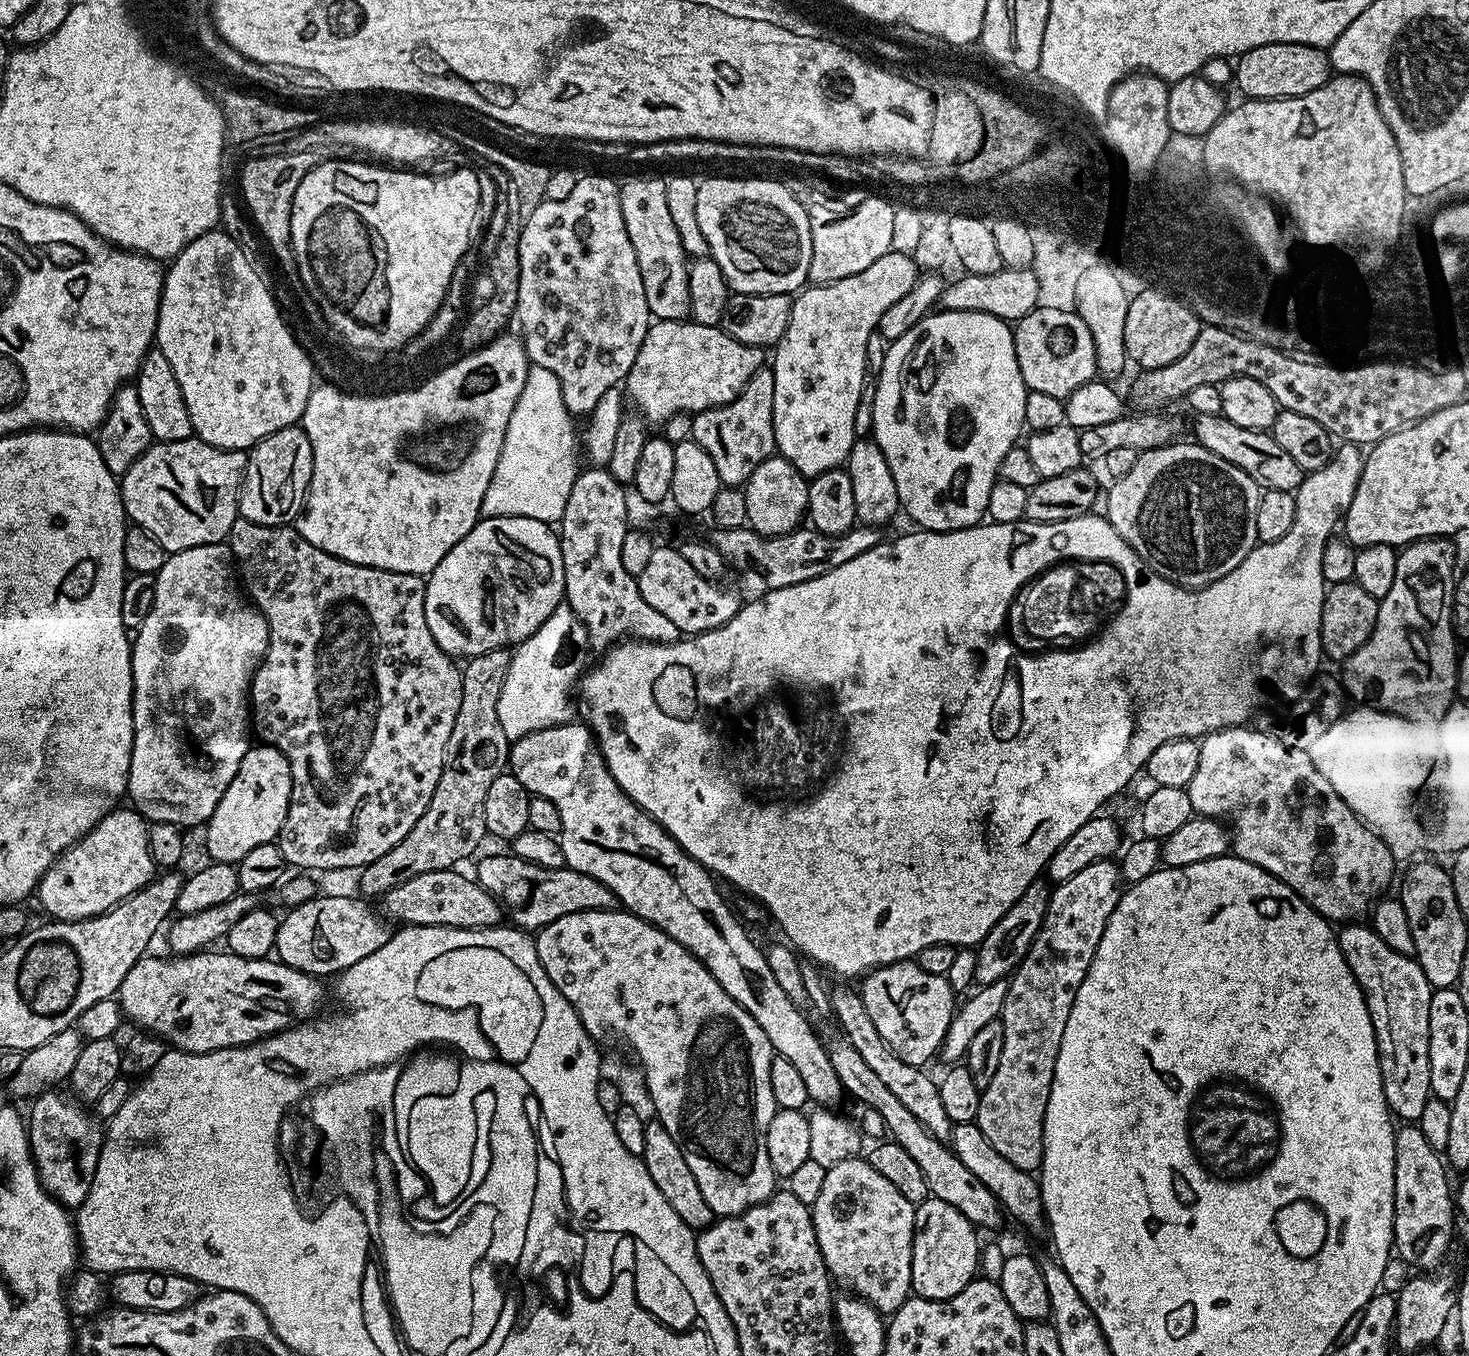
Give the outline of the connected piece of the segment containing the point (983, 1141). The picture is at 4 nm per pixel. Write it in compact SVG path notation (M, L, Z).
M974 1122L953 1124L950 1147L952 1153L962 1162L962 1166L966 1166L970 1174L978 1177L999 1198L1000 1207L1011 1219L1013 1216L1028 1232L1045 1231L1046 1217L1044 1203L1040 1197L1040 1181L1033 1173L1018 1170L1014 1162L1006 1162L1006 1158L1002 1158L1002 1154L998 1154L998 1150L990 1146L986 1134L982 1134L982 1130Z

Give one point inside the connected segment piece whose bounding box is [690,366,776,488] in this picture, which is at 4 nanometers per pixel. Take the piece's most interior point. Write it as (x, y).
(739, 436)

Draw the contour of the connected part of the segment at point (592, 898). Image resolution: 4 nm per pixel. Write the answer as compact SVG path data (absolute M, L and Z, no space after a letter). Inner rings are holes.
M511 854L482 856L475 861L476 883L481 884L505 909L512 908L511 923L529 934L539 932L550 922L566 914L617 907L618 901L610 886L598 882L598 878L590 878L590 874L582 874L567 866L563 868L538 866L534 862L526 862Z

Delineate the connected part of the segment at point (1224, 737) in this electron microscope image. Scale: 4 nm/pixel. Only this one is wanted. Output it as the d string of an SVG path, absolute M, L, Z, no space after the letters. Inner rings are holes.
M1252 726L1220 728L1200 740L1198 770L1187 786L1196 816L1209 816L1230 829L1230 848L1238 858L1276 876L1329 922L1356 922L1387 893L1398 861L1390 846L1368 827L1318 774L1306 750L1287 748Z

